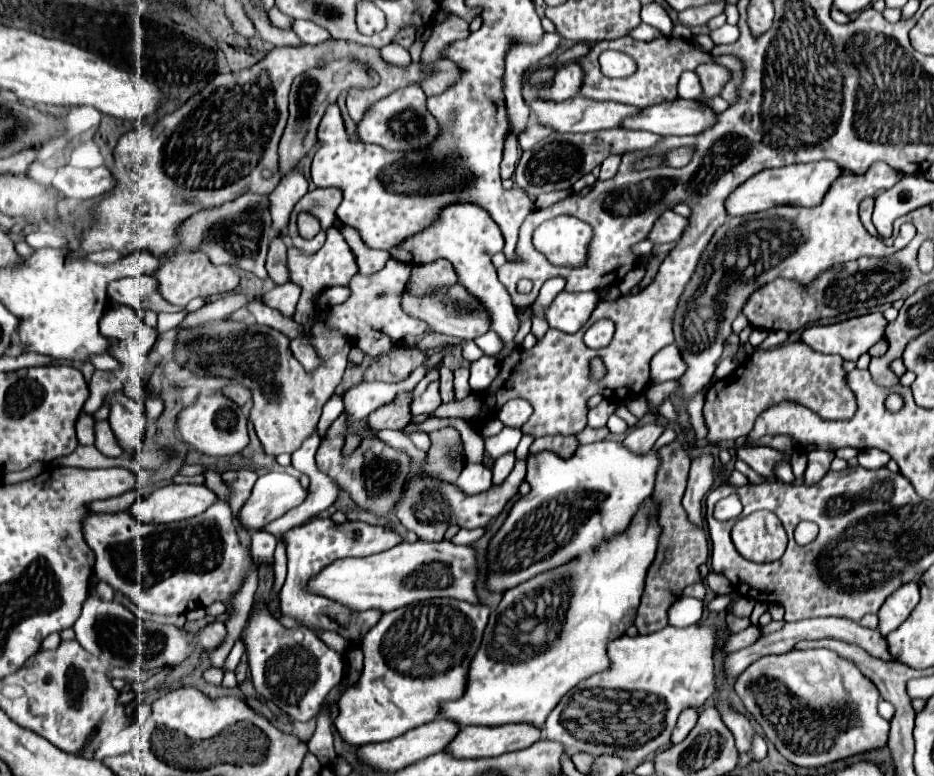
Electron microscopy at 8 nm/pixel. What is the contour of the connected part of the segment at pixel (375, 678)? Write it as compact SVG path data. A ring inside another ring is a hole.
M453 598L417 602L383 614L383 618L379 618L379 622L363 636L361 642L365 656L363 676L359 676L359 682L347 688L337 700L339 714L335 718L335 728L339 736L351 746L363 746L369 742L385 742L397 738L415 726L435 720L439 716L441 702L457 700L463 694L467 668L481 644L487 618L487 606Z

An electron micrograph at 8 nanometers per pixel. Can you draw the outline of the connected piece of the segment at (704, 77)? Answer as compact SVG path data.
M715 62L697 66L695 72L697 72L699 82L701 82L701 88L703 88L703 100L697 100L697 102L709 106L707 102L721 94L721 88L727 82L727 72L725 72L725 68L721 64L715 64Z

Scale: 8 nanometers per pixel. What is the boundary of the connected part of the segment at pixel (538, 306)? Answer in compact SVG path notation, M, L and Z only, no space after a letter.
M555 276L555 278L547 280L547 282L543 284L543 288L541 288L537 300L535 300L533 306L531 306L531 308L533 308L533 314L545 318L545 308L551 304L551 300L553 300L563 288L565 288L565 278L563 278L563 276Z

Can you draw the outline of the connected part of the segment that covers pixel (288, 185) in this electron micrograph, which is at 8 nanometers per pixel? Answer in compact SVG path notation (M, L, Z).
M297 170L287 172L279 186L271 192L271 218L273 218L273 230L277 234L287 234L287 222L293 206L297 200L307 192L309 182L305 176Z

